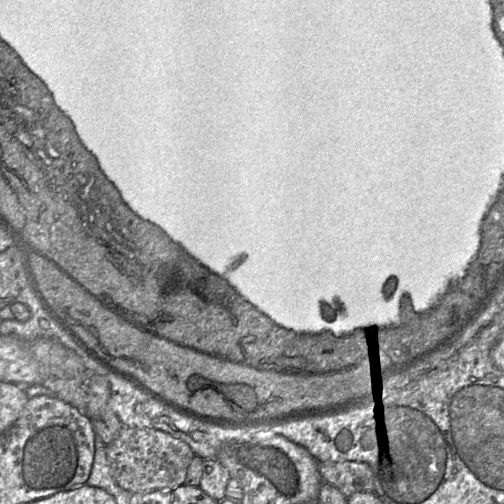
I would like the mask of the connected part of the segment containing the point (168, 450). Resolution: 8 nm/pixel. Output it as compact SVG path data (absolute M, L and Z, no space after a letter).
M123 427L121 433L106 446L107 460L115 482L131 493L172 490L184 484L188 467L195 454L184 442L157 430Z

